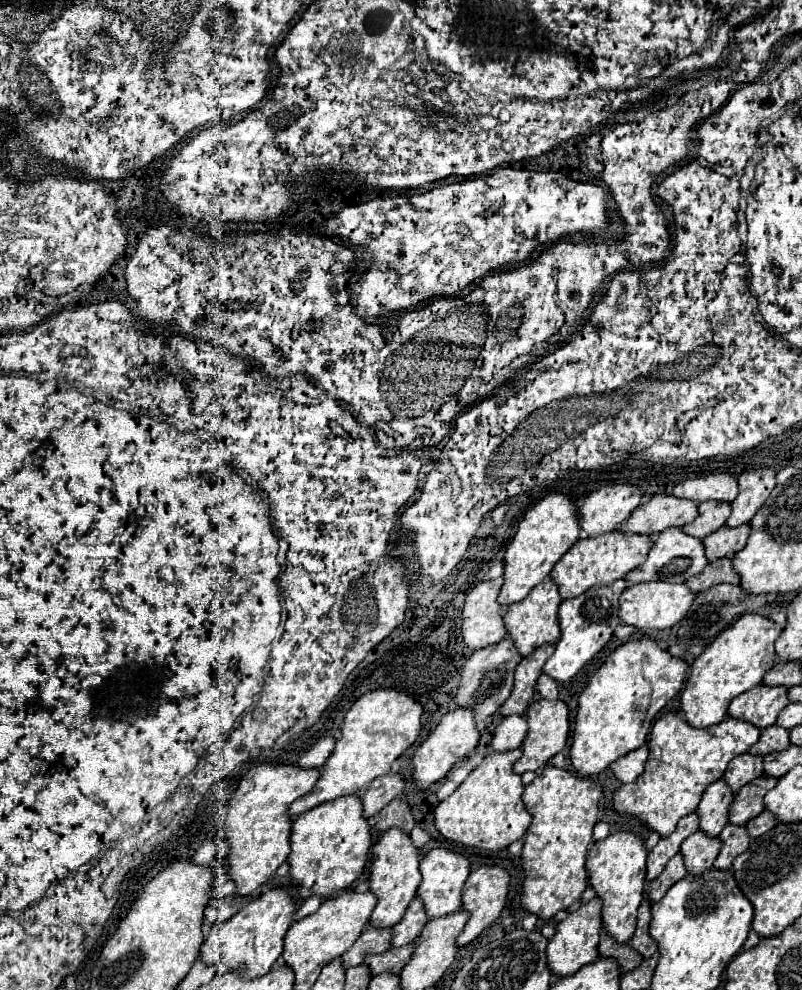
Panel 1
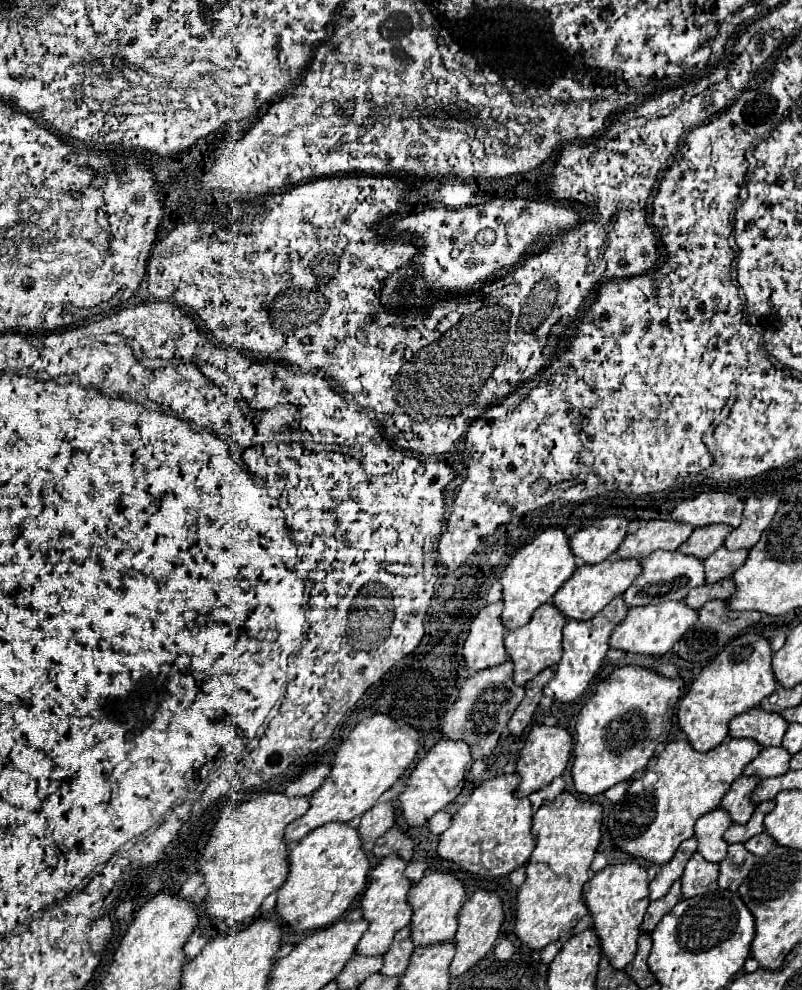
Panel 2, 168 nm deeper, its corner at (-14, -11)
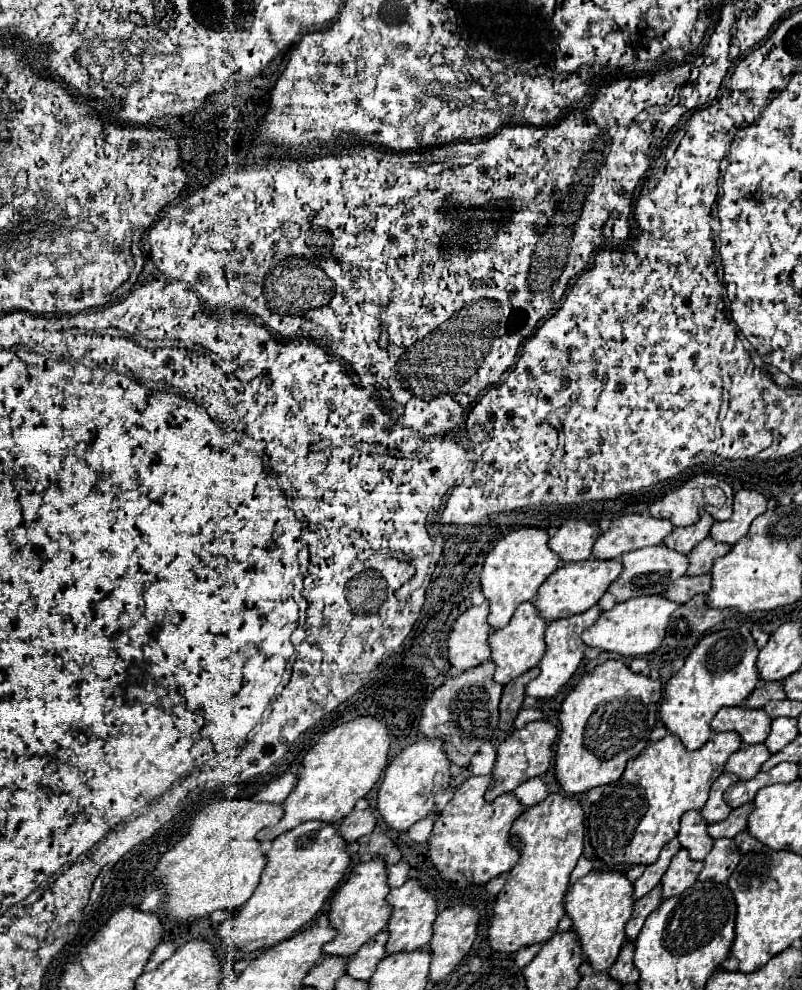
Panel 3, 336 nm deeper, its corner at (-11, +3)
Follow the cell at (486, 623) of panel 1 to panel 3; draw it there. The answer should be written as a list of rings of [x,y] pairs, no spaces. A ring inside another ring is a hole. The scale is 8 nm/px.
[[[490,604],[468,608],[456,622],[448,636],[448,660],[456,672],[474,668],[490,660],[490,624],[488,624]]]

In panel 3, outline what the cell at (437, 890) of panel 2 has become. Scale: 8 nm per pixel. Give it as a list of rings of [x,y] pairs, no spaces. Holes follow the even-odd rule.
[[[408,880],[406,884],[390,890],[388,902],[394,906],[394,914],[388,920],[388,932],[390,932],[390,940],[386,946],[388,954],[428,946],[428,940],[432,938],[436,910],[438,910],[438,900],[434,898],[434,894],[428,888],[424,888],[420,880]]]

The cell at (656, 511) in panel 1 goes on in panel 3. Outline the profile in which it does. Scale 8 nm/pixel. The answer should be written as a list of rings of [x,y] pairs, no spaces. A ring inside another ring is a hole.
[[[628,514],[610,524],[610,528],[598,538],[592,554],[600,560],[618,560],[630,550],[662,544],[672,530],[674,524],[668,520],[650,514]]]

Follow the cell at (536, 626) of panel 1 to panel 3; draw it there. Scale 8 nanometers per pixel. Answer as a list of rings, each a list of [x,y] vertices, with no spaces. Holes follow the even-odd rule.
[[[524,602],[516,608],[516,614],[512,616],[512,620],[500,628],[494,630],[488,638],[490,648],[492,648],[492,660],[496,662],[496,682],[500,684],[508,684],[510,680],[514,680],[516,676],[524,674],[526,670],[534,668],[540,664],[544,652],[546,652],[546,642],[544,642],[544,632],[546,632],[546,622],[540,616],[538,608],[532,602]]]

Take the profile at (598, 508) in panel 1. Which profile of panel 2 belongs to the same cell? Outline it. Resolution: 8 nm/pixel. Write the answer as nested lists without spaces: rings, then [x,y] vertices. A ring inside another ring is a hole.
[[[609,516],[597,520],[593,526],[581,528],[577,534],[569,538],[571,552],[583,564],[599,564],[607,560],[623,542],[627,534],[629,520]]]

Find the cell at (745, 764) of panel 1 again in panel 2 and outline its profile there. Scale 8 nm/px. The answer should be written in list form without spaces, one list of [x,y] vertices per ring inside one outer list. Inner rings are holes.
[[[739,776],[733,782],[731,790],[723,796],[719,808],[729,812],[733,824],[747,824],[747,820],[751,818],[755,804],[751,804],[749,798],[751,798],[757,784],[759,784],[759,780],[753,776]]]

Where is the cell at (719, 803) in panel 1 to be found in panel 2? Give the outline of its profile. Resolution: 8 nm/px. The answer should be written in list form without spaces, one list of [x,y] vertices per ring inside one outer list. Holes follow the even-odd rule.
[[[721,808],[701,816],[695,822],[697,850],[705,860],[717,864],[727,856],[727,842],[723,840],[723,834],[729,826],[731,826],[731,818]]]

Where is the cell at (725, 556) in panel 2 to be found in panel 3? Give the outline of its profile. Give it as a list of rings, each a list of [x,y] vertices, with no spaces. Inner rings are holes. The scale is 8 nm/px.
[[[712,538],[702,540],[690,554],[690,568],[688,568],[688,576],[698,576],[698,574],[706,574],[712,570],[712,564],[716,558],[726,556],[730,552],[732,546],[724,544],[724,542],[716,542]]]

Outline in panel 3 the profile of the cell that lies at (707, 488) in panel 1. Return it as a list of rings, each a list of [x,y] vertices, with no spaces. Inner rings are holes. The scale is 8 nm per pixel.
[[[696,476],[696,478],[688,480],[684,486],[676,488],[674,492],[670,492],[664,498],[656,500],[650,506],[650,514],[654,518],[668,518],[676,526],[694,524],[698,520],[698,510],[706,510],[716,520],[728,520],[732,516],[732,496],[734,496],[734,492],[732,492],[730,484],[726,484],[722,480],[716,480],[712,476]],[[716,492],[722,492],[722,496],[716,496]]]

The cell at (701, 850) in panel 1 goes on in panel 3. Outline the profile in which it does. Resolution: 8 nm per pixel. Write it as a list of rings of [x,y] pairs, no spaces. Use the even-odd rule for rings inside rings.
[[[680,850],[674,858],[670,868],[666,870],[664,878],[662,878],[662,898],[670,898],[670,896],[678,896],[682,894],[688,886],[692,886],[698,878],[698,874],[702,872],[704,862],[696,862],[690,858],[688,850]]]

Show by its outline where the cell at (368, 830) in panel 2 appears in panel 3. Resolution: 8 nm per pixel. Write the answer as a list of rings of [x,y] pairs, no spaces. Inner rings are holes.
[[[372,808],[350,812],[350,814],[340,822],[340,826],[338,826],[340,836],[342,836],[346,842],[356,842],[360,836],[370,834],[374,828],[376,828],[376,816],[374,816],[374,810],[372,810]]]

